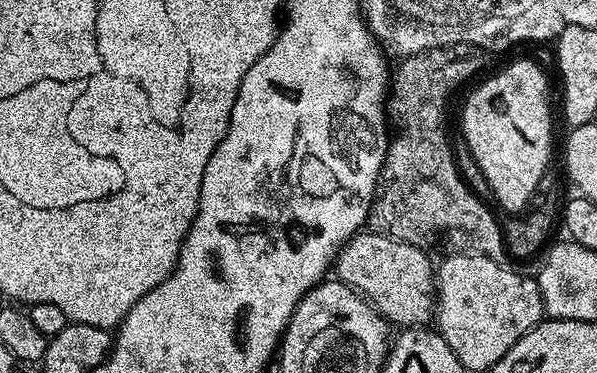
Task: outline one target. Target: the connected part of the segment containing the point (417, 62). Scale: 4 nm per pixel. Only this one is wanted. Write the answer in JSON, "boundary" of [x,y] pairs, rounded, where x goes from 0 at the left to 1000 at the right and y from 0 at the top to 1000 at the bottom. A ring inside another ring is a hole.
{"boundary":[[[781,113],[769,115],[767,123],[744,123],[742,129],[729,129],[727,134],[710,134],[700,145],[687,145],[677,158],[678,166],[672,180],[663,180],[662,196],[655,209],[655,249],[648,265],[648,316],[655,330],[655,367],[652,375],[652,405],[645,421],[645,437],[638,453],[638,485],[635,507],[625,534],[625,560],[621,566],[623,582],[631,584],[630,614],[640,627],[648,627],[652,635],[680,649],[690,660],[702,660],[707,665],[720,665],[719,660],[740,660],[745,676],[757,676],[760,681],[807,681],[822,697],[836,705],[844,705],[849,692],[849,673],[846,668],[846,633],[843,625],[841,598],[832,598],[832,584],[817,563],[816,555],[806,544],[806,531],[784,499],[782,491],[772,480],[772,456],[765,448],[765,424],[759,416],[759,391],[752,383],[752,370],[745,362],[745,271],[752,263],[752,249],[764,236],[771,220],[779,220],[784,209],[797,212],[799,196],[806,188],[806,174],[811,172],[814,147],[802,123],[786,123]]]}

